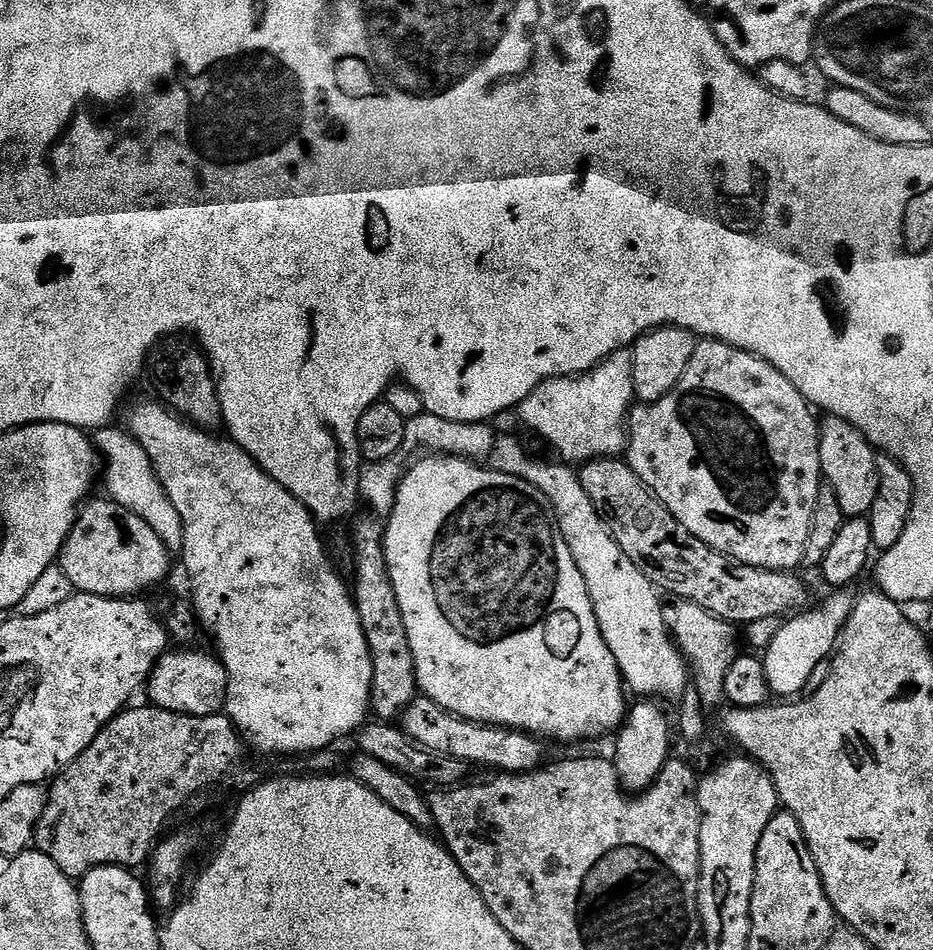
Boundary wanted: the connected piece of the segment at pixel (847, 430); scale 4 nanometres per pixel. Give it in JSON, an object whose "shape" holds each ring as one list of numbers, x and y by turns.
{"shape":[[825,415,820,425,820,475,830,491,831,499,842,506,845,517,864,518,872,511,874,498,878,498,876,473,877,449,850,422,840,416]]}

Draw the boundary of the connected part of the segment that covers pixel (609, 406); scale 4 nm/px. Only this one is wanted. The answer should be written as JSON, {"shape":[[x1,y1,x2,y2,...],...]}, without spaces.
{"shape":[[625,350,606,357,590,372,542,382,518,406,518,413,530,431,552,444,623,445,633,392,632,353]]}

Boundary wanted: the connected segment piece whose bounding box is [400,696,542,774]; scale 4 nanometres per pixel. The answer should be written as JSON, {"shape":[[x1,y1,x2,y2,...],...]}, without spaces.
{"shape":[[418,696,411,706,405,708,401,725,407,736,414,738,420,745,434,750,439,756,448,756,464,762,486,764,508,774,528,772,541,763,541,744,534,736,517,729,497,728,495,725,474,723,463,719,438,706,432,699]]}

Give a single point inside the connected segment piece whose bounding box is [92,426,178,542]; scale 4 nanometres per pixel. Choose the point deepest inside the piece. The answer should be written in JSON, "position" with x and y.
{"position":[131,481]}

